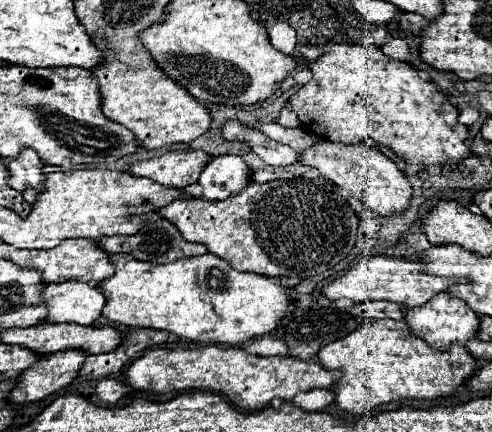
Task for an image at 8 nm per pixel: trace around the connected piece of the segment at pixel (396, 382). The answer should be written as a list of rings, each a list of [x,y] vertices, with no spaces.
[[[380,319],[354,333],[320,349],[318,361],[326,369],[340,369],[342,379],[332,387],[336,405],[342,411],[360,415],[382,403],[396,399],[440,399],[456,393],[472,373],[476,373],[476,359],[464,345],[452,345],[450,351],[434,351],[428,343],[414,337],[404,321]]]

